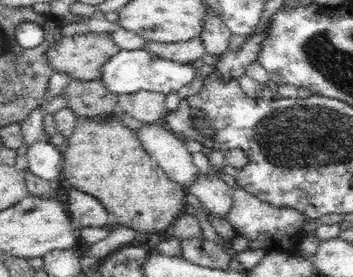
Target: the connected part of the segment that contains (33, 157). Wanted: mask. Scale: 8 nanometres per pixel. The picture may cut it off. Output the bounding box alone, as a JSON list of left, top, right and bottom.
[26,140,62,181]

